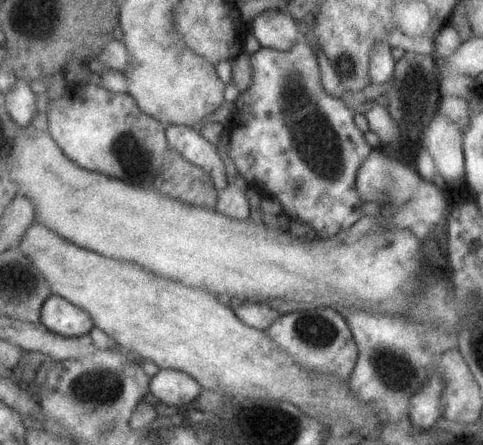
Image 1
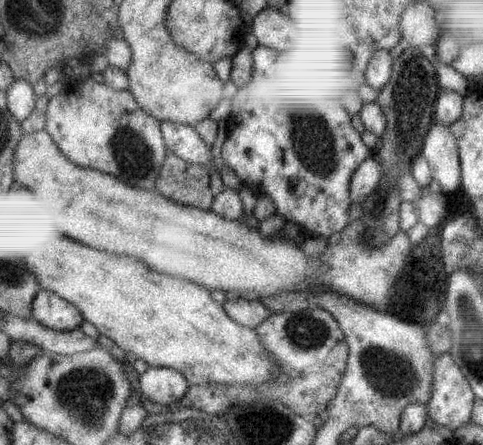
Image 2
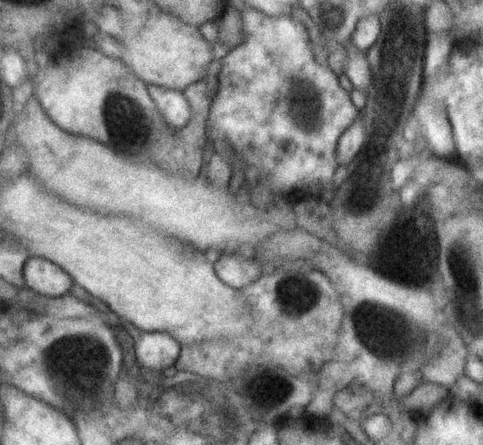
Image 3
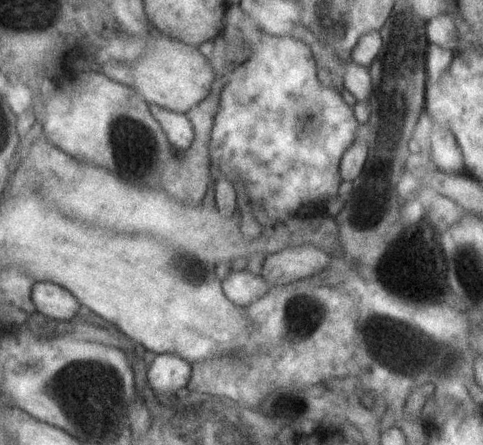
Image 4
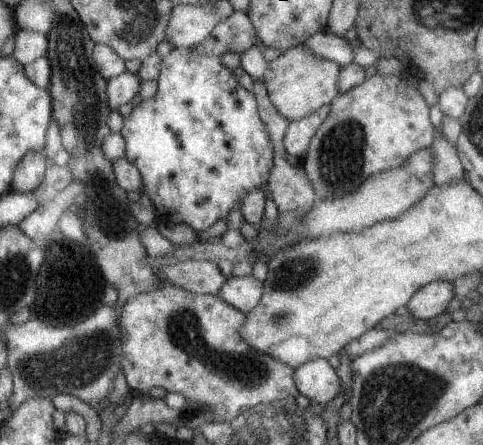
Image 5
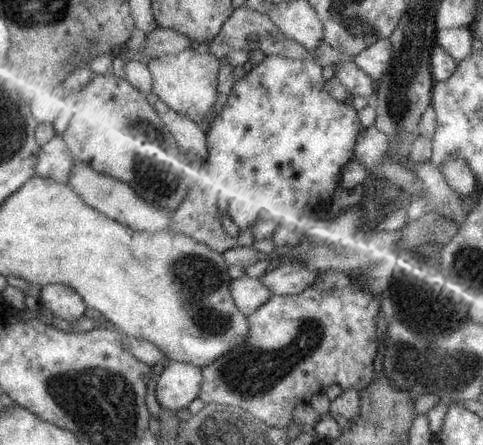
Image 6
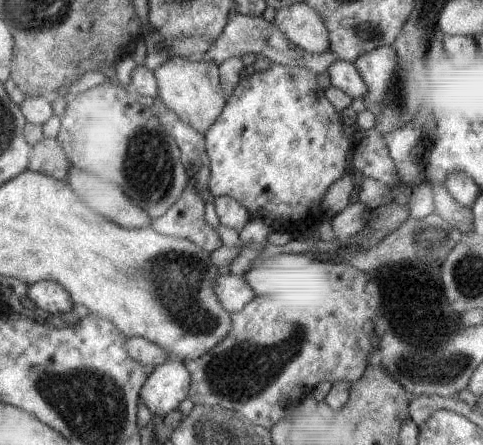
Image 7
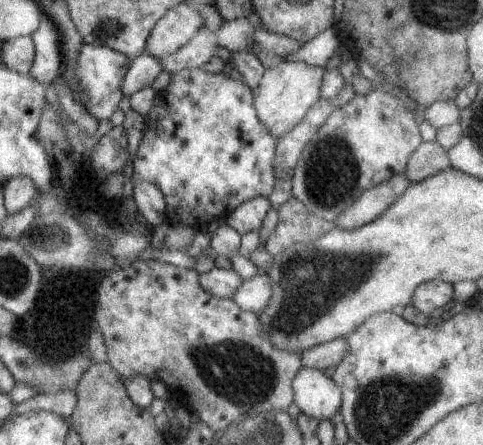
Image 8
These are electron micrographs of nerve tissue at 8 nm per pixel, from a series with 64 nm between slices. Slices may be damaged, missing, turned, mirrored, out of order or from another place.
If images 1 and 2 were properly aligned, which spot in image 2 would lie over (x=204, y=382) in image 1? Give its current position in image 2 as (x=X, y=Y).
(x=195, y=379)

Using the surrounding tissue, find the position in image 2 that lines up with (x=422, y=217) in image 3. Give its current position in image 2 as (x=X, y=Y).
(x=431, y=259)

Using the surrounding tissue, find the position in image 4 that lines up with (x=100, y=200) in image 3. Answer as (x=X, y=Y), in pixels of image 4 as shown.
(x=106, y=223)

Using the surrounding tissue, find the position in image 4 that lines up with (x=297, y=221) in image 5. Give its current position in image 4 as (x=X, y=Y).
(x=183, y=216)

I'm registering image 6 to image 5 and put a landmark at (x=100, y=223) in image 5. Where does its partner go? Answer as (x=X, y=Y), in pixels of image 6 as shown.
(x=383, y=218)

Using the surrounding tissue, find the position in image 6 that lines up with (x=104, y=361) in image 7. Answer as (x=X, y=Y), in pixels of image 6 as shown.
(x=117, y=363)

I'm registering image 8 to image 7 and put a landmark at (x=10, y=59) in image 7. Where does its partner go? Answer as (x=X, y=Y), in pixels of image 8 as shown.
(x=472, y=59)

